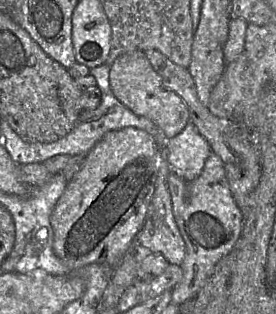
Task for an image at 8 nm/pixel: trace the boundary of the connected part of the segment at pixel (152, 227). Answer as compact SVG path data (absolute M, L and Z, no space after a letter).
M167 183L156 184L144 225L131 250L141 257L147 253L161 254L171 264L182 264L186 245L174 217Z

